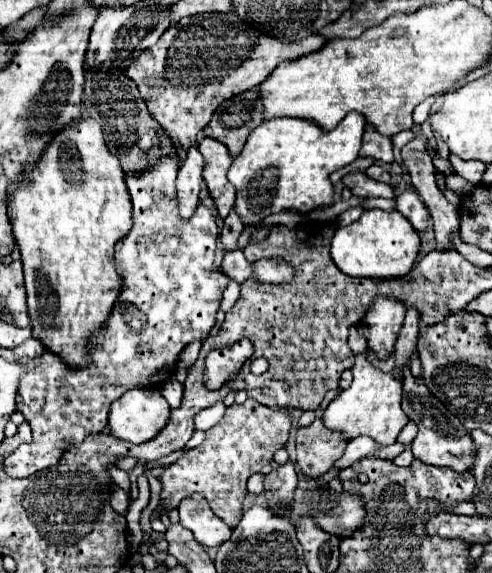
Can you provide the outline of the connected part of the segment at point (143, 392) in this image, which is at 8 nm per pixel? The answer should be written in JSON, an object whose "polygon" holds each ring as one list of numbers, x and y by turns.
{"polygon":[[131,389,111,403,111,435,129,443,153,439,169,419,169,405,159,389]]}

